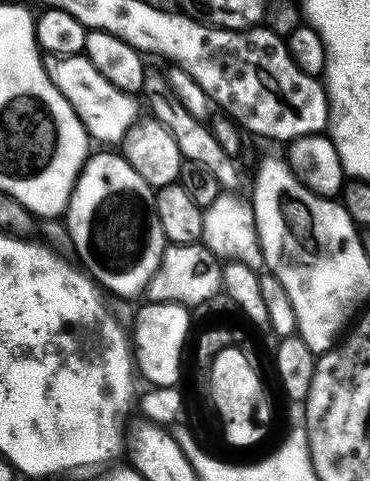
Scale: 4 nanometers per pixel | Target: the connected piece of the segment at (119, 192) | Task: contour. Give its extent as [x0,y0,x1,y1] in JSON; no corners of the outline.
[69,150,167,296]

